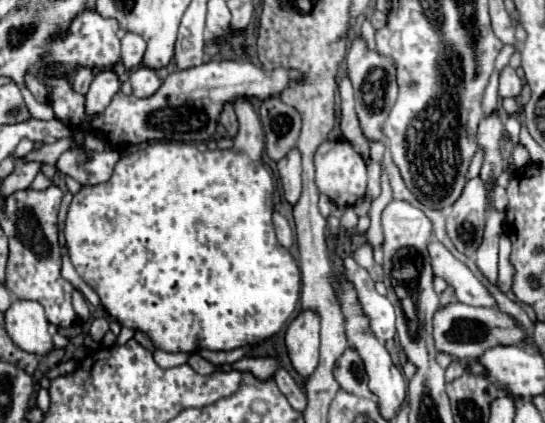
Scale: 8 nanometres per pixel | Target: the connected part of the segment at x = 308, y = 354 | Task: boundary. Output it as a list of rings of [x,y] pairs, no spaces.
[[[300,312],[286,332],[286,348],[290,362],[304,380],[308,380],[318,368],[318,332],[320,320],[318,316],[314,316],[314,312]]]

